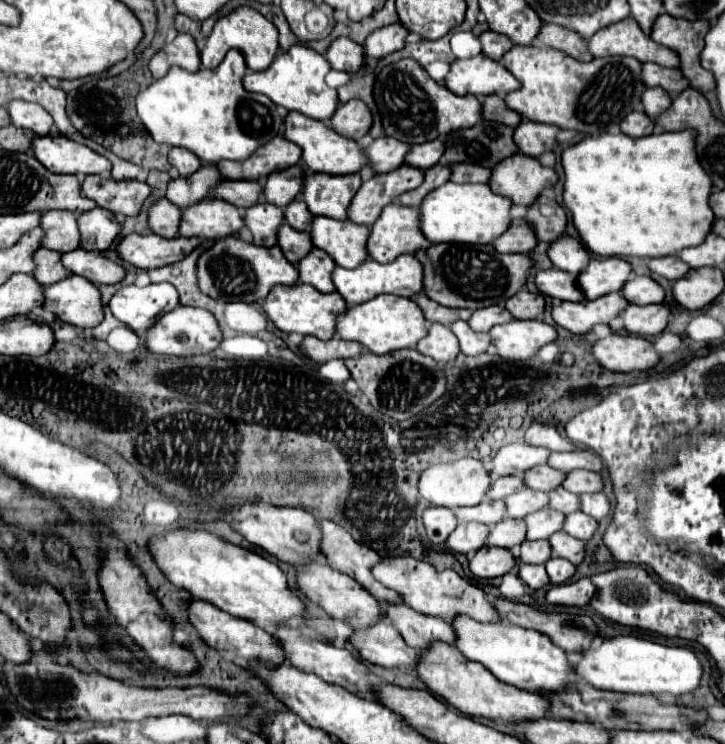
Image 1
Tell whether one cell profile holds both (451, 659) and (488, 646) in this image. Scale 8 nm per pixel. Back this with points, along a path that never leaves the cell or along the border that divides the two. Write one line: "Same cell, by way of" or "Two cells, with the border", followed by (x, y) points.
Two cells, with the border (454, 645), (464, 657), (481, 663), (500, 681), (508, 683), (508, 685), (514, 685), (518, 689), (524, 689), (524, 691), (536, 692)

